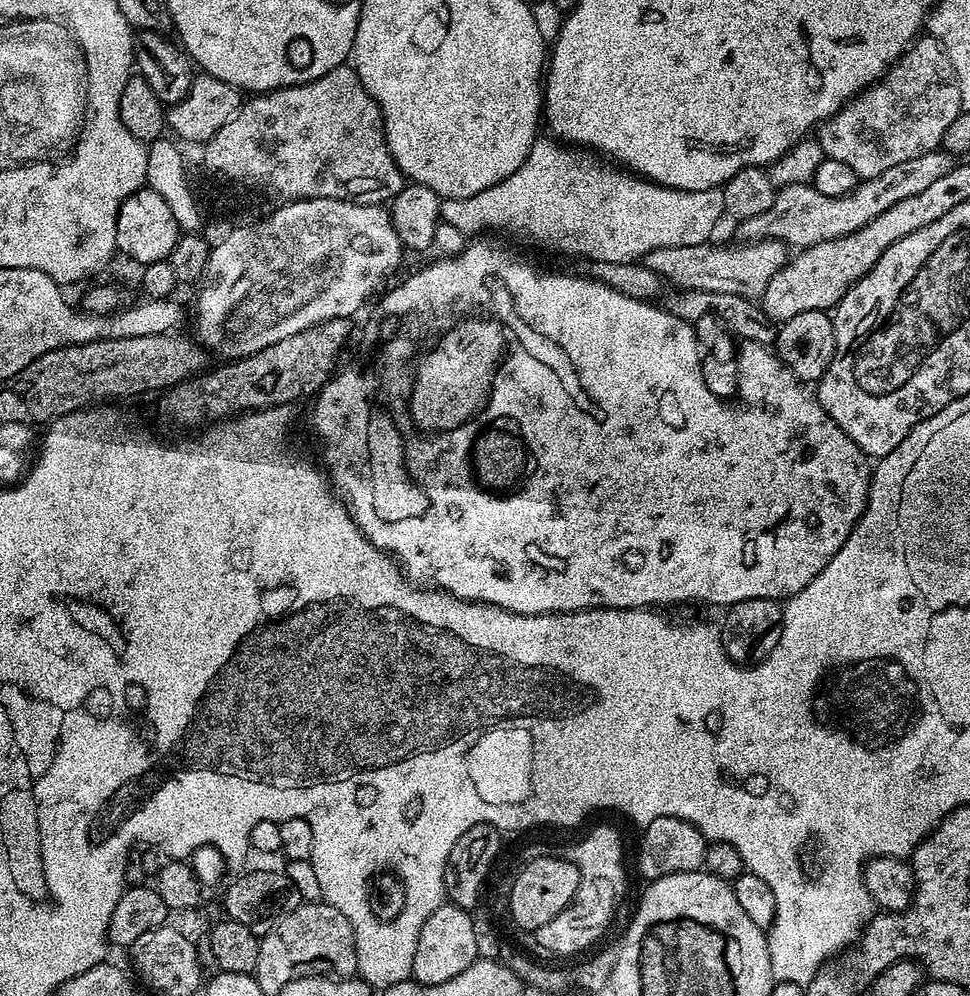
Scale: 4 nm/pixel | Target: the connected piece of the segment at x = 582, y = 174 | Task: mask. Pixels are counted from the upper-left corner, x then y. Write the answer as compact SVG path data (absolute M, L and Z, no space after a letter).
M537 138L526 162L522 162L510 178L490 186L490 190L482 190L482 194L461 200L444 200L440 205L440 220L460 232L488 234L491 228L496 232L517 232L540 244L549 244L560 252L569 252L575 258L630 264L650 250L662 248L664 232L668 232L670 246L707 244L706 234L714 234L710 226L718 226L721 219L725 219L724 194L720 188L664 188L635 174L626 174L623 167L613 166L591 151L561 146L555 139L547 139Z

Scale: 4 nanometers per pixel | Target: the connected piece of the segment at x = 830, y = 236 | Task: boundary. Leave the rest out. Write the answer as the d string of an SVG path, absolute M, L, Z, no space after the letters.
M945 150L927 152L918 158L910 158L906 162L898 162L898 166L890 166L890 170L882 170L869 180L860 180L854 190L845 196L827 196L818 194L818 190L811 183L788 184L775 193L772 205L762 214L754 214L754 218L746 218L735 226L741 241L780 240L783 244L795 246L797 249L808 248L822 240L833 240L838 236L845 236L850 232L870 223L882 210L894 206L902 198L910 198L937 178L942 178L951 170L954 156Z

